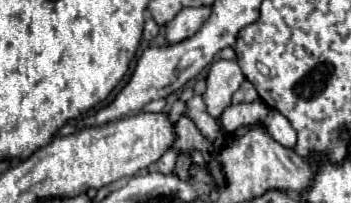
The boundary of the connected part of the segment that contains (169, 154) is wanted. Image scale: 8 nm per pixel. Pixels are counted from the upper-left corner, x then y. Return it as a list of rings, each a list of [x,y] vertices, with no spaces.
[[[169,148],[161,158],[159,158],[159,162],[155,164],[155,168],[157,168],[157,172],[161,172],[161,174],[171,174],[173,172],[173,166],[175,166],[175,158],[179,156],[179,150],[175,150],[175,148]]]

